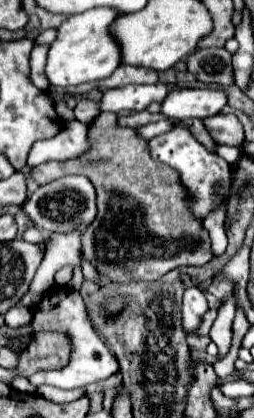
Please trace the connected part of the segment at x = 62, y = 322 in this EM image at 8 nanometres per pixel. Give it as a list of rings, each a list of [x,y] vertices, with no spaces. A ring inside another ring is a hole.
[[[57,288],[57,290],[51,290],[51,294],[45,294],[43,302],[37,306],[37,310],[33,314],[33,328],[35,328],[35,332],[39,332],[39,330],[67,332],[71,336],[71,342],[73,342],[71,362],[65,368],[61,368],[61,370],[35,372],[29,378],[29,382],[33,386],[49,384],[49,386],[57,386],[57,388],[79,388],[79,386],[87,386],[91,382],[105,380],[105,378],[113,376],[115,372],[119,372],[117,358],[109,352],[109,348],[95,334],[95,330],[91,328],[89,320],[87,320],[85,304],[83,304],[83,298],[79,296],[79,292],[67,292],[67,290]]]

